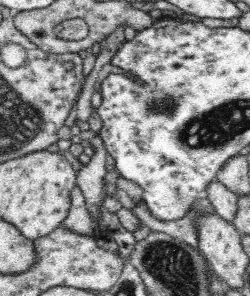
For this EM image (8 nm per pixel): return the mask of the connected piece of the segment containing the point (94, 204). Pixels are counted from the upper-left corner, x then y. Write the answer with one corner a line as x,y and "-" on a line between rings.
93,130
81,132
82,139
88,140
94,148
94,153
90,156
86,164
81,164
76,172
76,184
79,186
85,199
87,199
87,209
97,220
97,211
101,202
104,202
103,196
103,177
107,172
108,152
105,143
98,133

